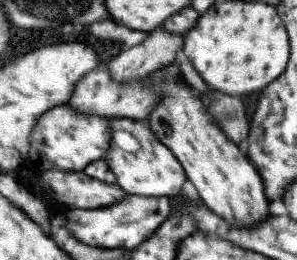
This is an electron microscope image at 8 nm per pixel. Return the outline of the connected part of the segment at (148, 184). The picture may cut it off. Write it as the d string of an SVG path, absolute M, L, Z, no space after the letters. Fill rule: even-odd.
M110 117L110 133L113 137L110 141L110 153L108 161L110 167L118 177L118 183L128 194L148 197L174 197L182 191L182 185L189 180L185 166L177 158L177 155L165 142L158 139L150 123L128 117ZM132 145L140 147L132 153Z

